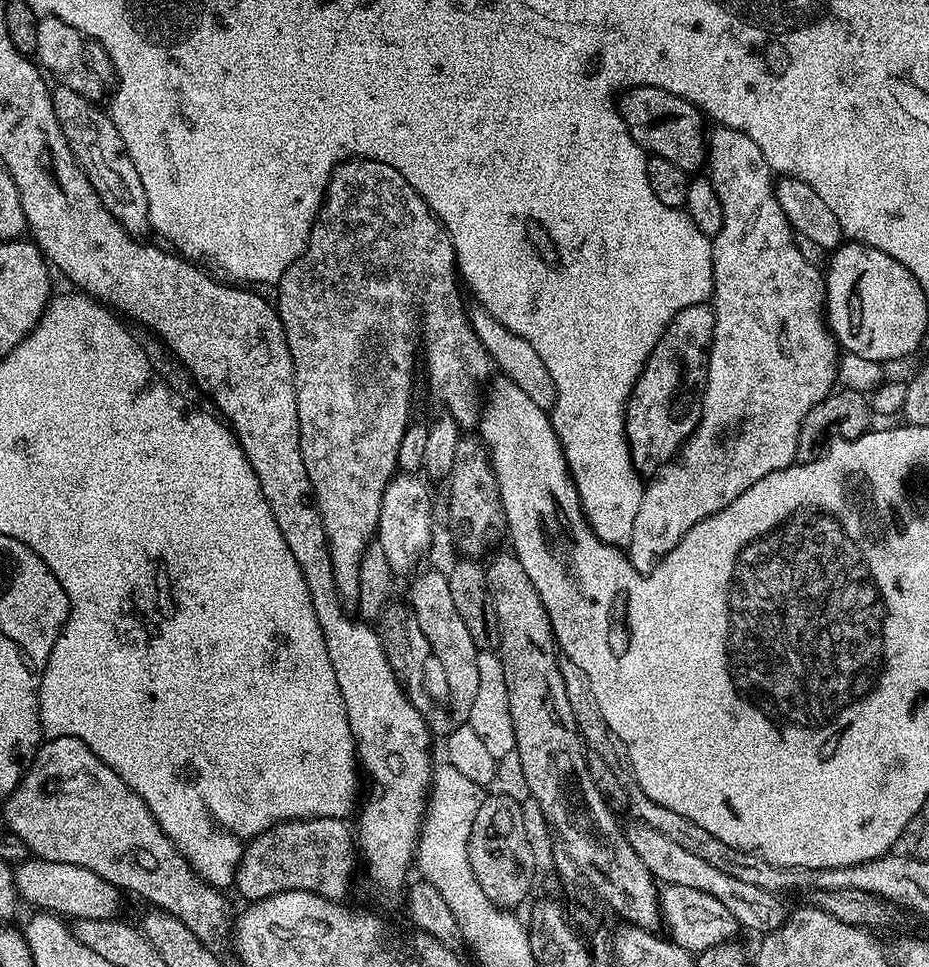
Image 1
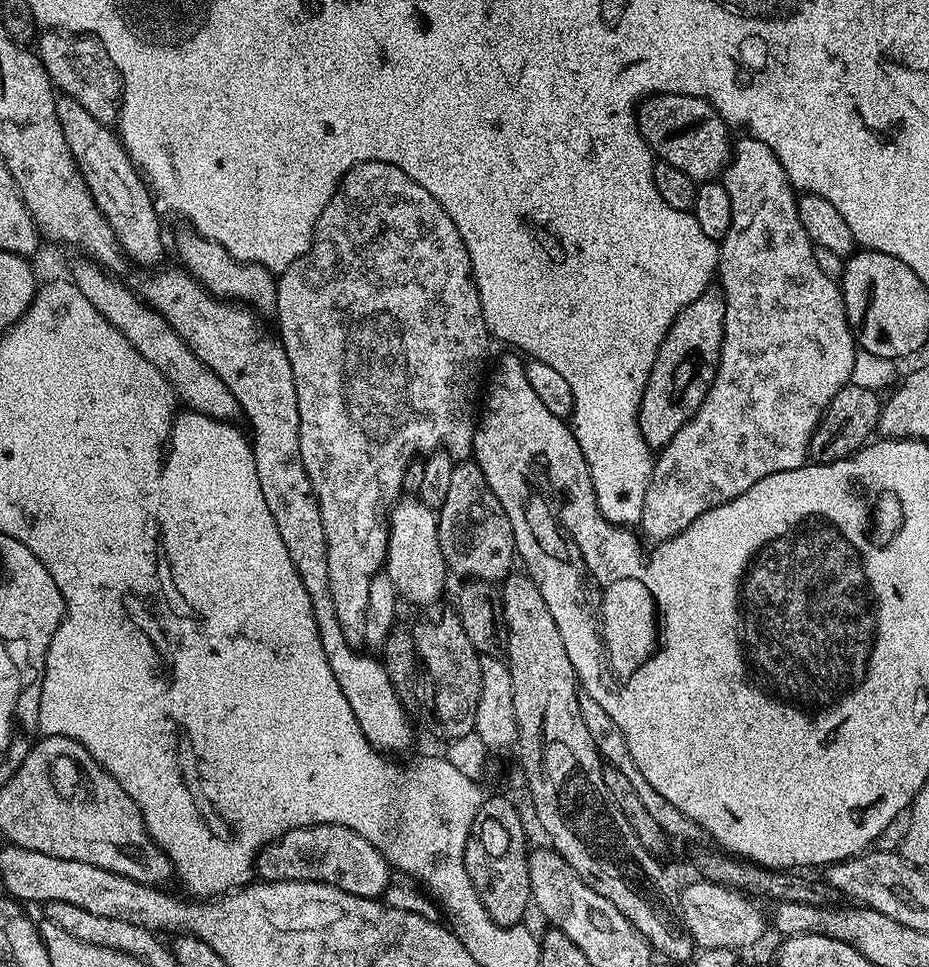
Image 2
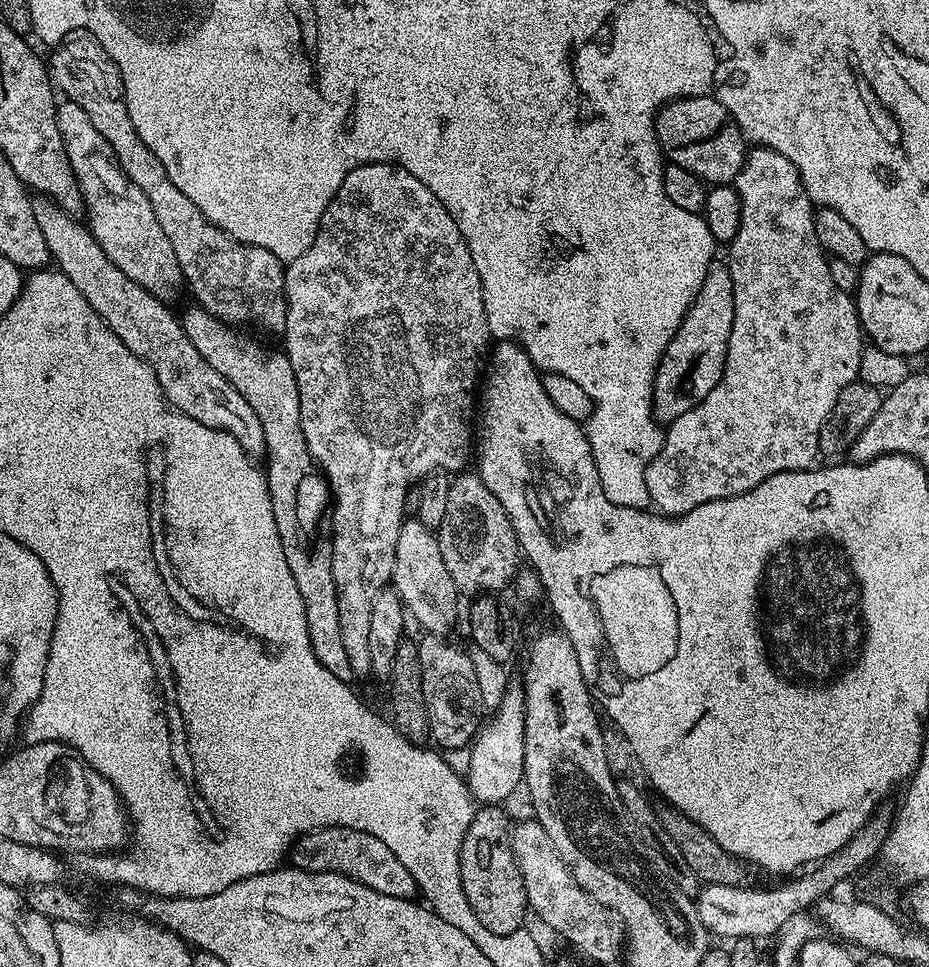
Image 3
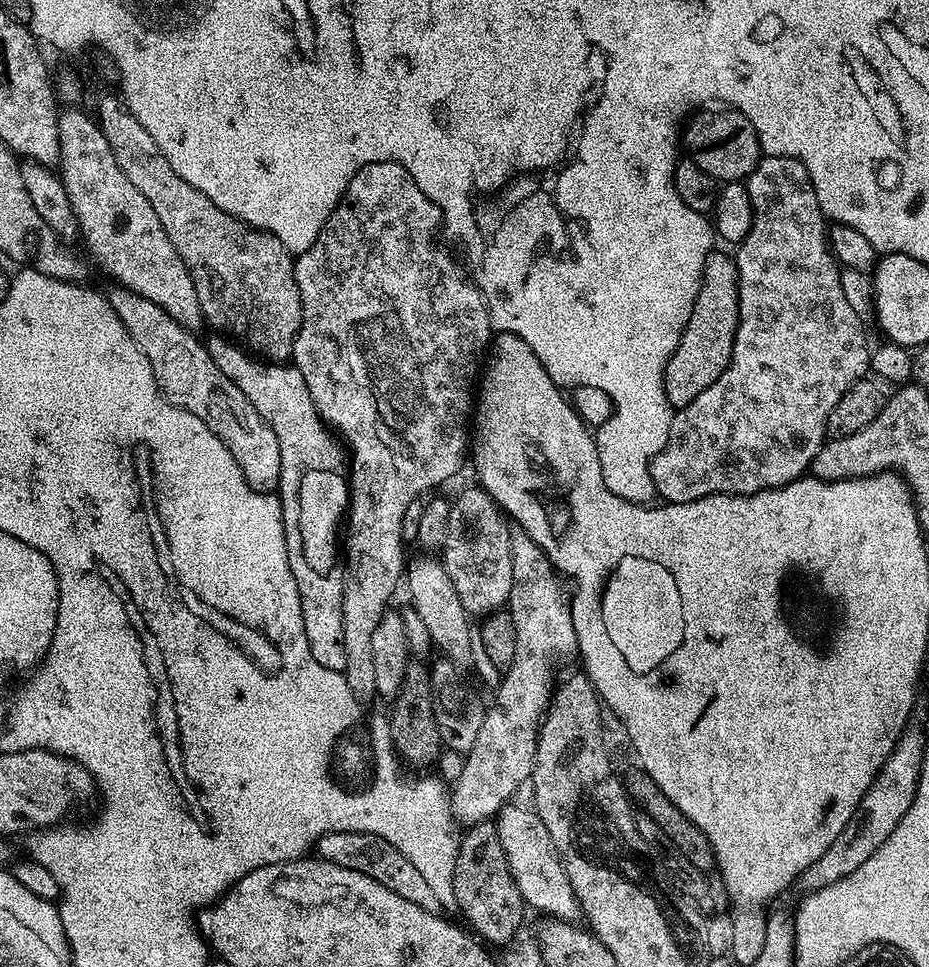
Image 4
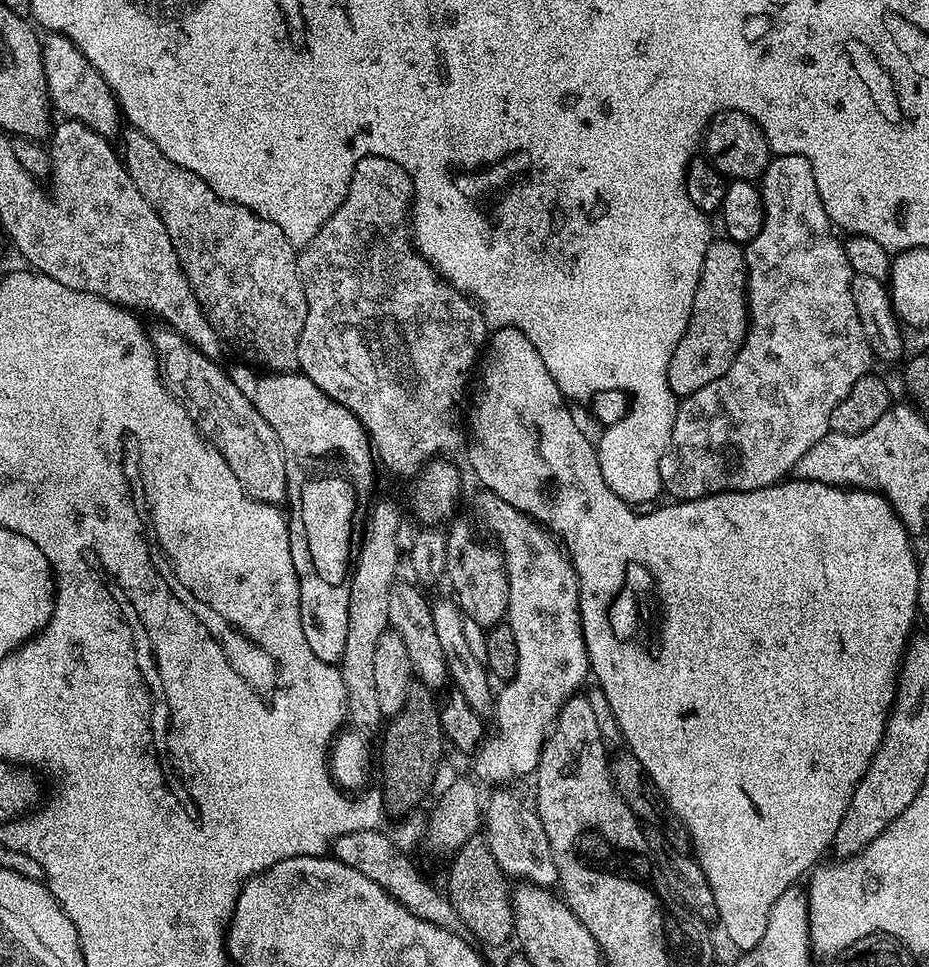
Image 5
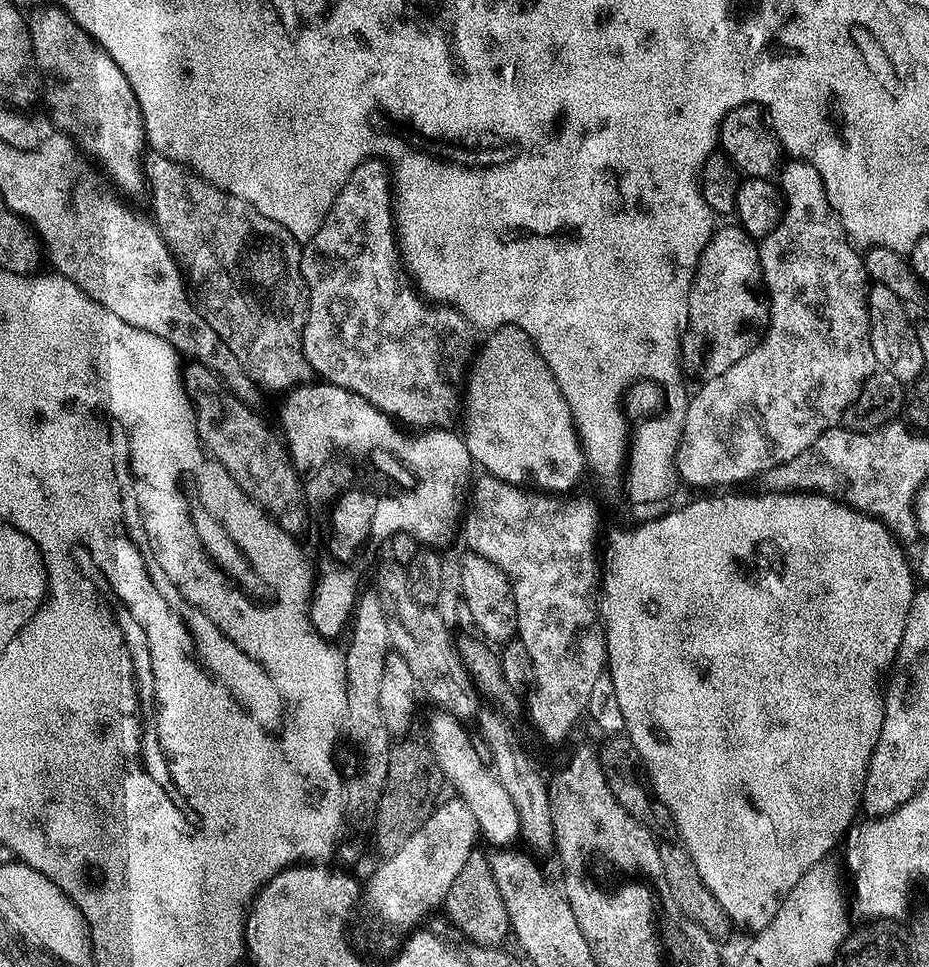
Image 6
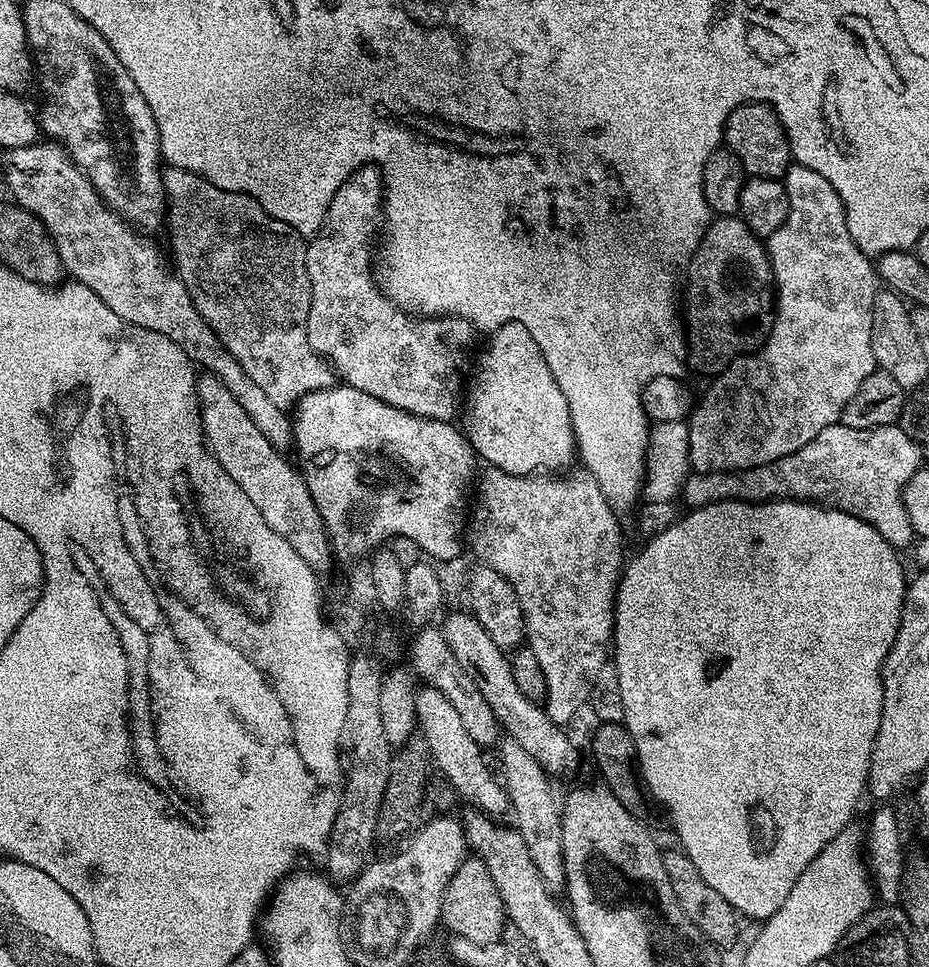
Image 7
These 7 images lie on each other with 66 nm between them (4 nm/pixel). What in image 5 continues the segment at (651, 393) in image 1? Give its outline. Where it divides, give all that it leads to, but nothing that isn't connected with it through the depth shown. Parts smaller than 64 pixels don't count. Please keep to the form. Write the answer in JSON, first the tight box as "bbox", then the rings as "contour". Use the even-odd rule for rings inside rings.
{"bbox":[668,239,748,398],"contour":[[[719,239],[705,247],[694,306],[688,313],[688,329],[672,349],[668,367],[669,391],[679,398],[694,394],[702,390],[702,386],[710,386],[710,382],[722,378],[722,374],[730,370],[748,333],[748,271],[744,248],[733,240]]]}

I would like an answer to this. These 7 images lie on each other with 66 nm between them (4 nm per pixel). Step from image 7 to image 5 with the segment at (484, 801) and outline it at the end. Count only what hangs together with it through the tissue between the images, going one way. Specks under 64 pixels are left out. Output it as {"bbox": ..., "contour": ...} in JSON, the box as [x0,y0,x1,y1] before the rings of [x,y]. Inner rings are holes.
{"bbox":[482,790,558,889],"contour":[[[496,790],[482,808],[482,832],[486,837],[490,850],[503,870],[505,876],[515,878],[520,882],[536,884],[540,888],[551,889],[558,881],[558,870],[554,866],[554,854],[550,850],[550,838],[546,838],[546,830],[538,818],[535,807],[528,806],[524,812],[524,804],[512,792]]]}

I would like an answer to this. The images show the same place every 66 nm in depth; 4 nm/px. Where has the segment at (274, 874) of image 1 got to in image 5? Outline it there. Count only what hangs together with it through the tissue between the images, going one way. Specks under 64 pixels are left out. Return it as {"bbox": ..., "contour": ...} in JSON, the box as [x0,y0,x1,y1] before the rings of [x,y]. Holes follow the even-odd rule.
{"bbox":[331,827,462,932],"contour":[[[357,827],[348,834],[342,834],[333,842],[331,855],[342,861],[346,866],[354,866],[358,874],[366,874],[370,882],[378,882],[382,890],[394,897],[397,902],[404,904],[418,918],[430,922],[434,926],[442,926],[442,930],[460,932],[462,925],[454,906],[448,901],[447,895],[442,894],[416,869],[416,864],[411,860],[409,853],[396,843],[391,835],[384,830],[371,828],[364,830]]]}

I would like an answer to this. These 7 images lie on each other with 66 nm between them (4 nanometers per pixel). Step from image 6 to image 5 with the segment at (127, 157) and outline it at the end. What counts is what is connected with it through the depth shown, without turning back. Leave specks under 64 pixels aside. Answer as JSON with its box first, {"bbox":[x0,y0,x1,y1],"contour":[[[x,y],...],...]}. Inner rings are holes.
{"bbox":[42,34,122,137],"contour":[[[52,34],[47,38],[49,40],[45,39],[42,47],[44,50],[44,73],[51,107],[61,117],[77,120],[90,126],[90,130],[111,137],[112,131],[116,127],[118,127],[117,129],[121,127],[122,113],[118,97],[112,91],[109,81],[105,80],[104,73],[99,72],[96,65],[90,63],[88,57],[80,53],[80,48],[74,46],[72,40],[67,40],[65,36],[59,34]]]}

